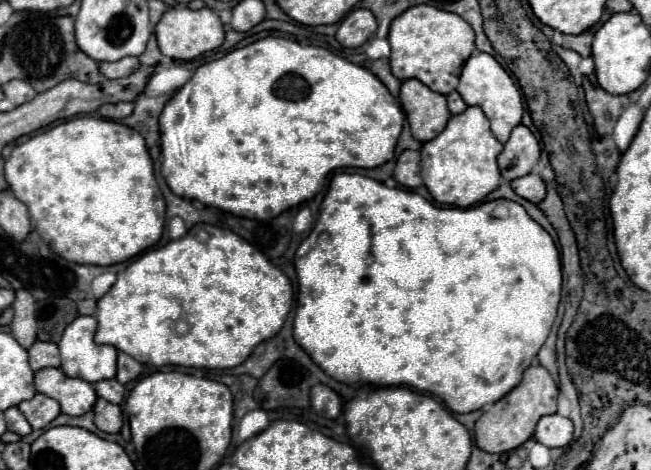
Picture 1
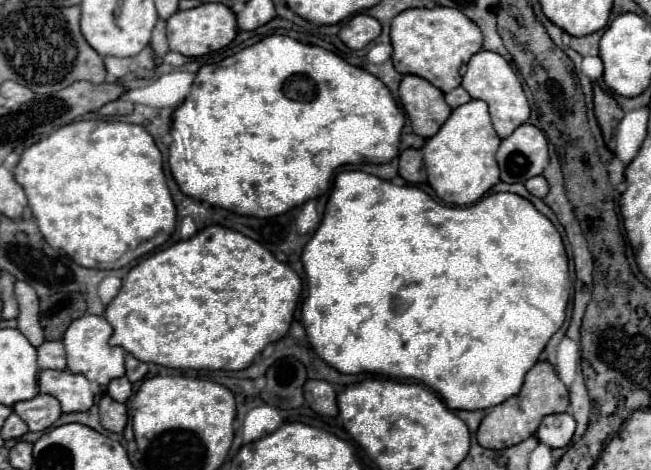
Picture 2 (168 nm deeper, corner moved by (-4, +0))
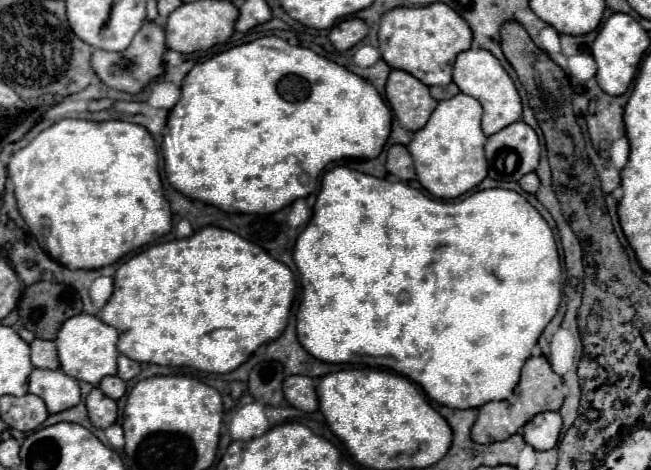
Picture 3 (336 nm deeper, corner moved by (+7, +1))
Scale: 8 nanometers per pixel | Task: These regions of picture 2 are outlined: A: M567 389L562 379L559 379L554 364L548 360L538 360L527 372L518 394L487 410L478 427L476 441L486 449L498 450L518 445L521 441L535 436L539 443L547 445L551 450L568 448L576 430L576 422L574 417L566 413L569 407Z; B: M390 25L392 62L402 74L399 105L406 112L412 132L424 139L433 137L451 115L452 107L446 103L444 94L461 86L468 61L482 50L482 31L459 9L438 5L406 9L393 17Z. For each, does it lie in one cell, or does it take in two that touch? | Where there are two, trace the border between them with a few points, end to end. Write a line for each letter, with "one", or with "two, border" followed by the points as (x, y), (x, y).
A: two, border (565, 413), (547, 414), (538, 424), (534, 435)
B: two, border (402, 76), (405, 73), (421, 76), (444, 93)

